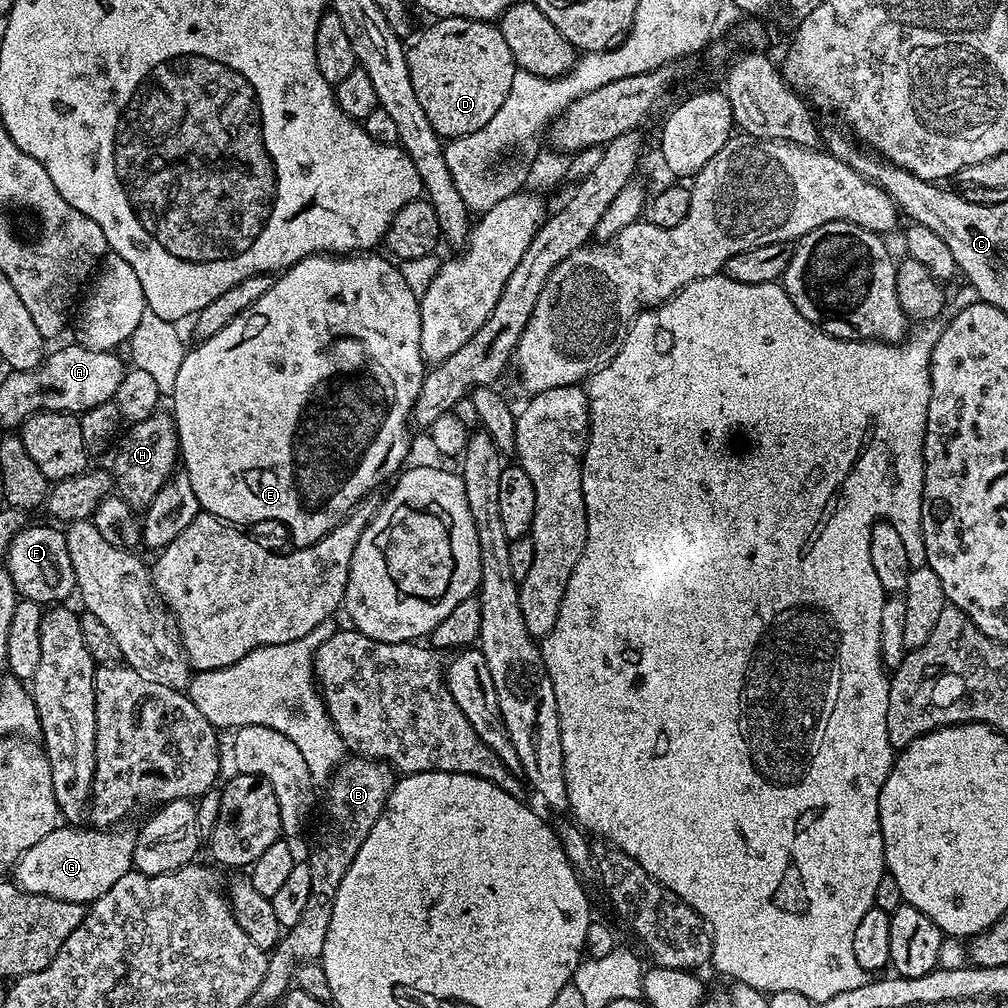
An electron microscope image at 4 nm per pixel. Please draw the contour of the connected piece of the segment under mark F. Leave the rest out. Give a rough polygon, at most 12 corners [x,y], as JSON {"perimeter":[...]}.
{"perimeter":[[29,523],[10,542],[17,597],[59,605],[76,592],[61,529]]}

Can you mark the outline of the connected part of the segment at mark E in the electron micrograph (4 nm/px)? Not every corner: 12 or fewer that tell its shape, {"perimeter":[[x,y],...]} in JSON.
{"perimeter":[[302,258],[185,351],[203,511],[305,548],[405,467],[420,301]]}

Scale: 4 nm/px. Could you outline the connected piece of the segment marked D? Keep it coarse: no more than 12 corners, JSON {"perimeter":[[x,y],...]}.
{"perimeter":[[439,17],[407,49],[441,139],[472,134],[518,71],[492,22]]}

